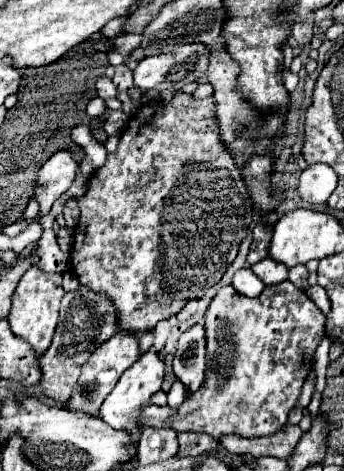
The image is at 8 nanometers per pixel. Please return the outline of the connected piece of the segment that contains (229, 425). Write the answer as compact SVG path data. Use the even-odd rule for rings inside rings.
M288 280L268 286L258 298L242 296L232 286L224 286L206 312L204 328L208 370L202 388L178 408L148 406L148 410L144 410L144 426L172 428L176 432L206 432L214 438L220 438L222 434L240 434L246 438L274 434L286 424L312 368L314 352L324 336L324 314L304 290Z

